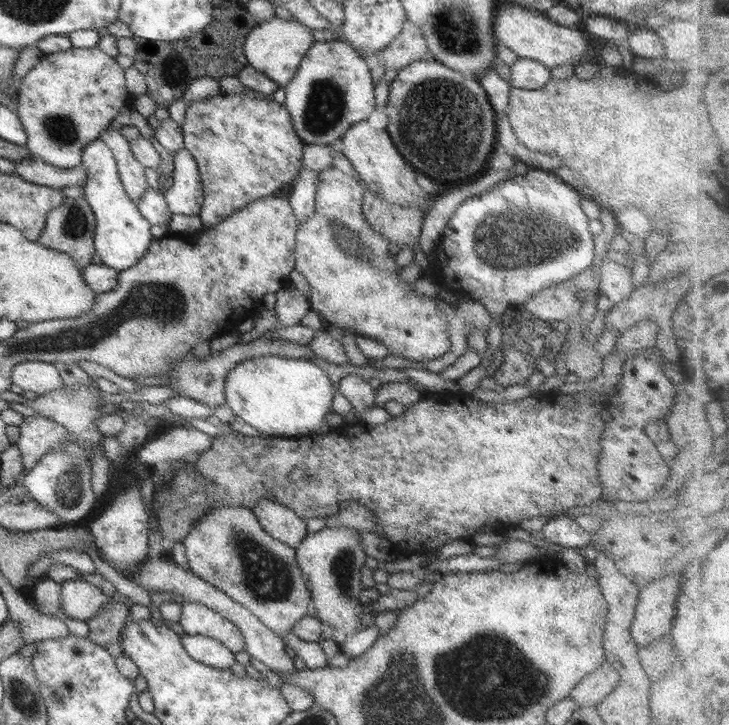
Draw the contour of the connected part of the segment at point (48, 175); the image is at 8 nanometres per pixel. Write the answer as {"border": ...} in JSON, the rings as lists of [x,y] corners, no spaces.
{"border":[[[34,157],[16,160],[15,167],[16,175],[22,180],[59,190],[66,186],[83,186],[89,177],[83,165],[74,168],[58,168]]]}

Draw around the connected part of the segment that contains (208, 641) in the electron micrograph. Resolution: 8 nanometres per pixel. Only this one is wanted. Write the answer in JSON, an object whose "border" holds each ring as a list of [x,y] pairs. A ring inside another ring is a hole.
{"border":[[[184,634],[180,642],[188,656],[196,662],[213,666],[214,668],[232,668],[236,659],[234,653],[230,652],[223,644],[210,637]]]}

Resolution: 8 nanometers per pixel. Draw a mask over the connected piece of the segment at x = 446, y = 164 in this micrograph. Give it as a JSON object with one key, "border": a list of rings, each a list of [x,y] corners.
{"border":[[[422,58],[397,72],[397,77],[390,83],[386,112],[384,130],[388,131],[398,152],[421,174],[433,180],[452,182],[479,176],[486,170],[486,162],[496,144],[496,112],[479,81],[470,80],[433,58]]]}

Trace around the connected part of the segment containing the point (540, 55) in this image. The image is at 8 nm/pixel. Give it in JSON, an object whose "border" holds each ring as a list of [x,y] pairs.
{"border":[[[511,3],[500,8],[500,12],[495,11],[495,14],[493,34],[496,40],[500,45],[510,48],[519,59],[535,60],[549,69],[561,64],[576,66],[586,62],[589,50],[594,49],[593,43],[588,43],[584,30],[554,24],[543,12],[530,7]]]}

